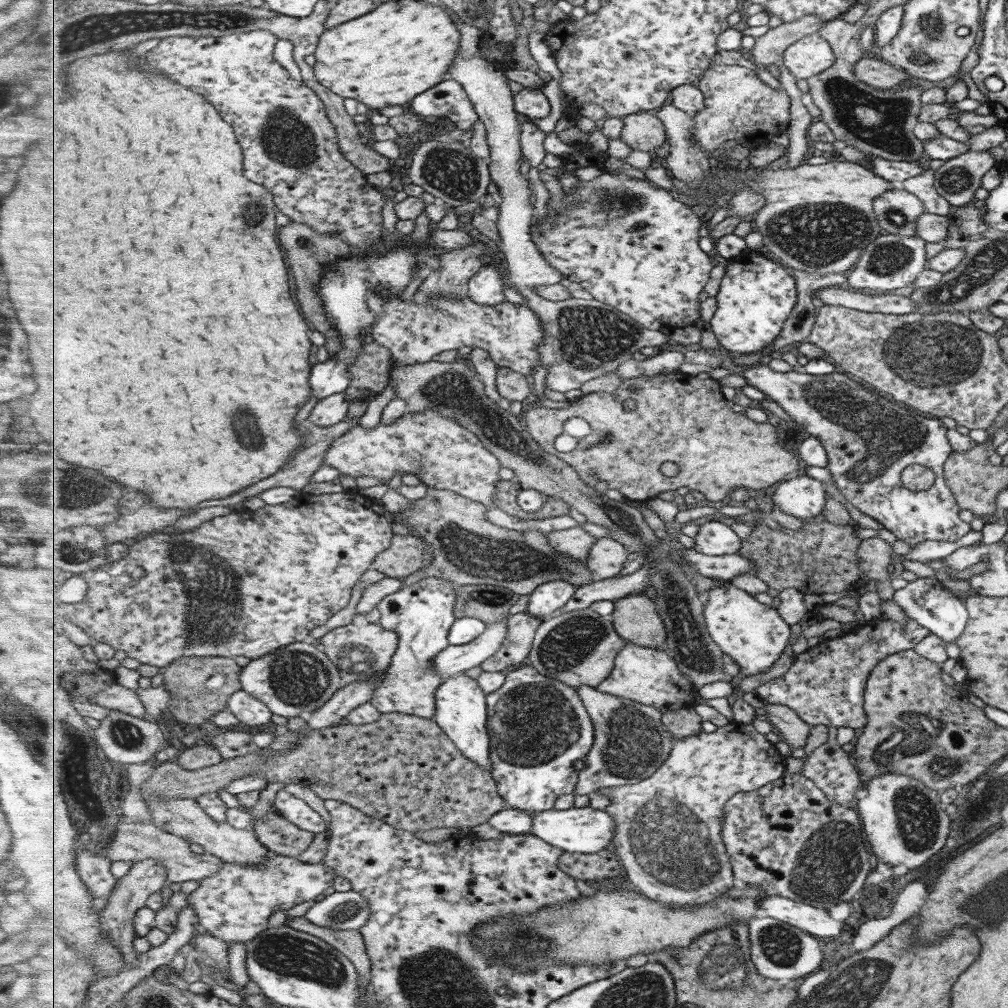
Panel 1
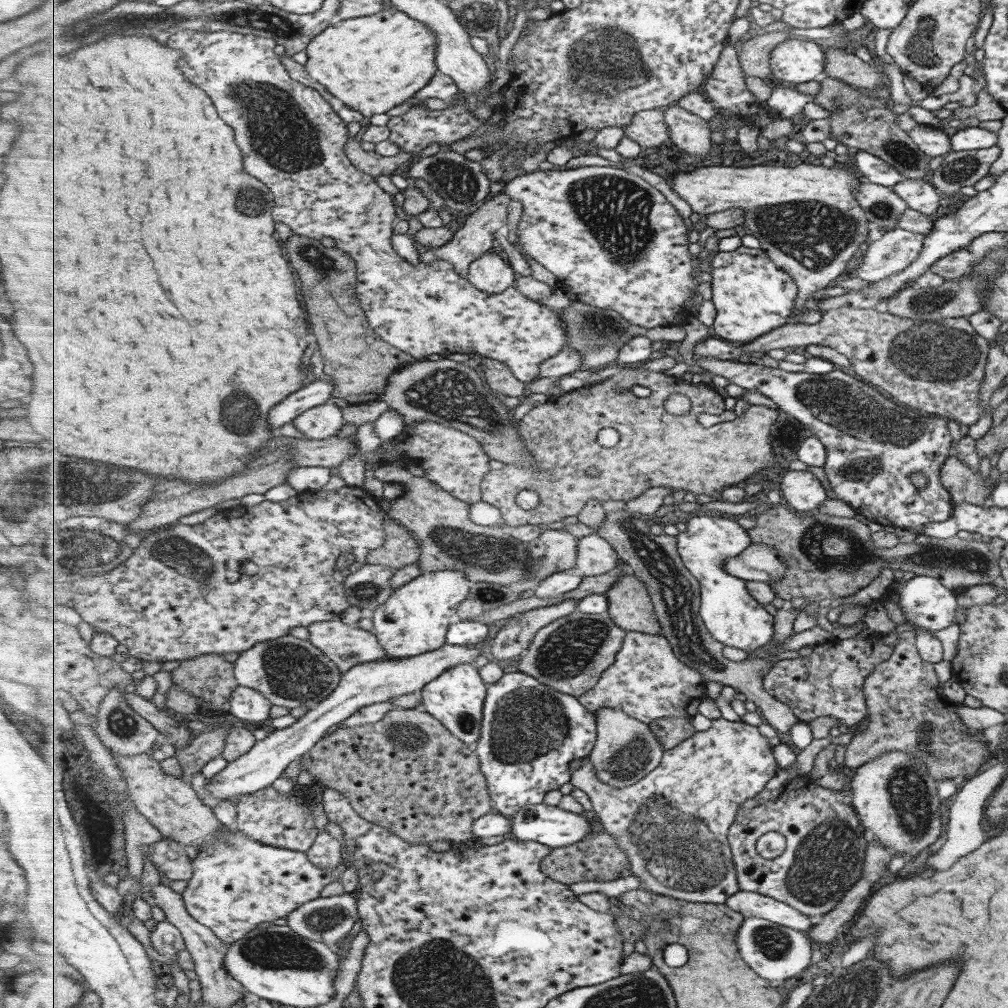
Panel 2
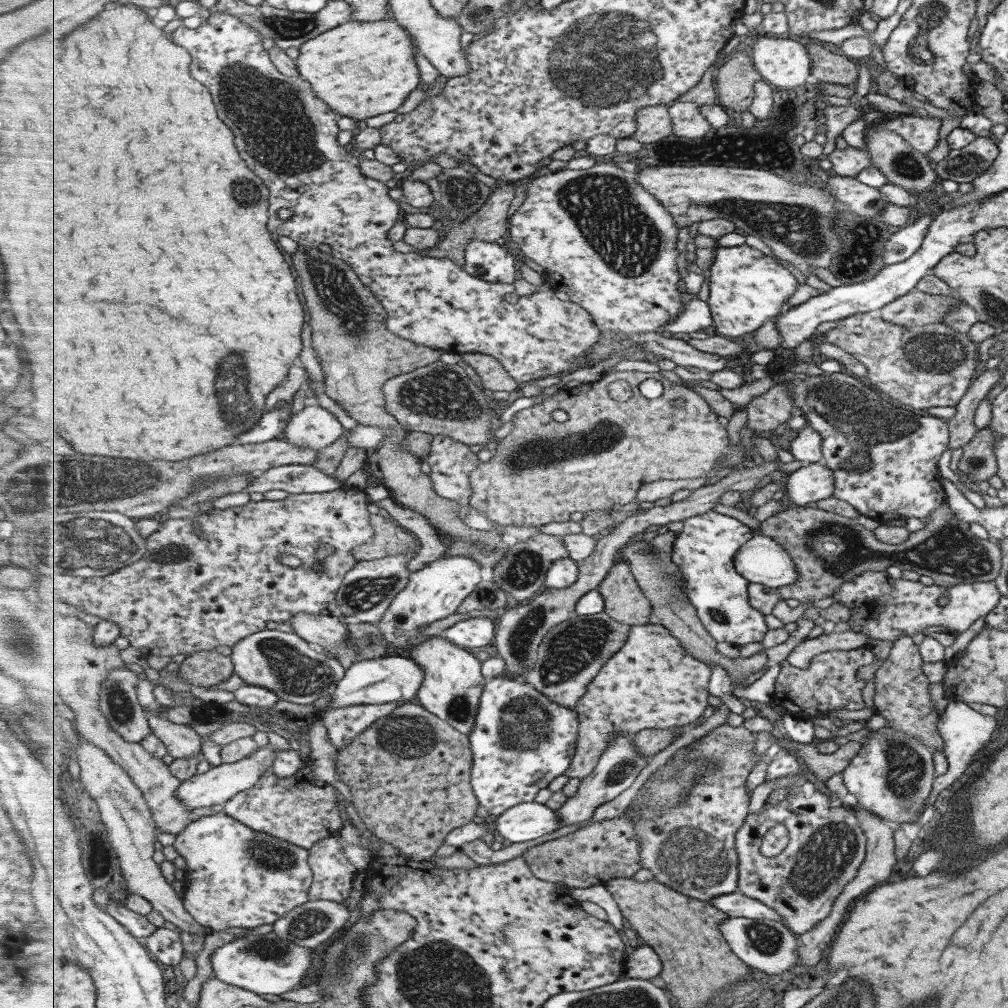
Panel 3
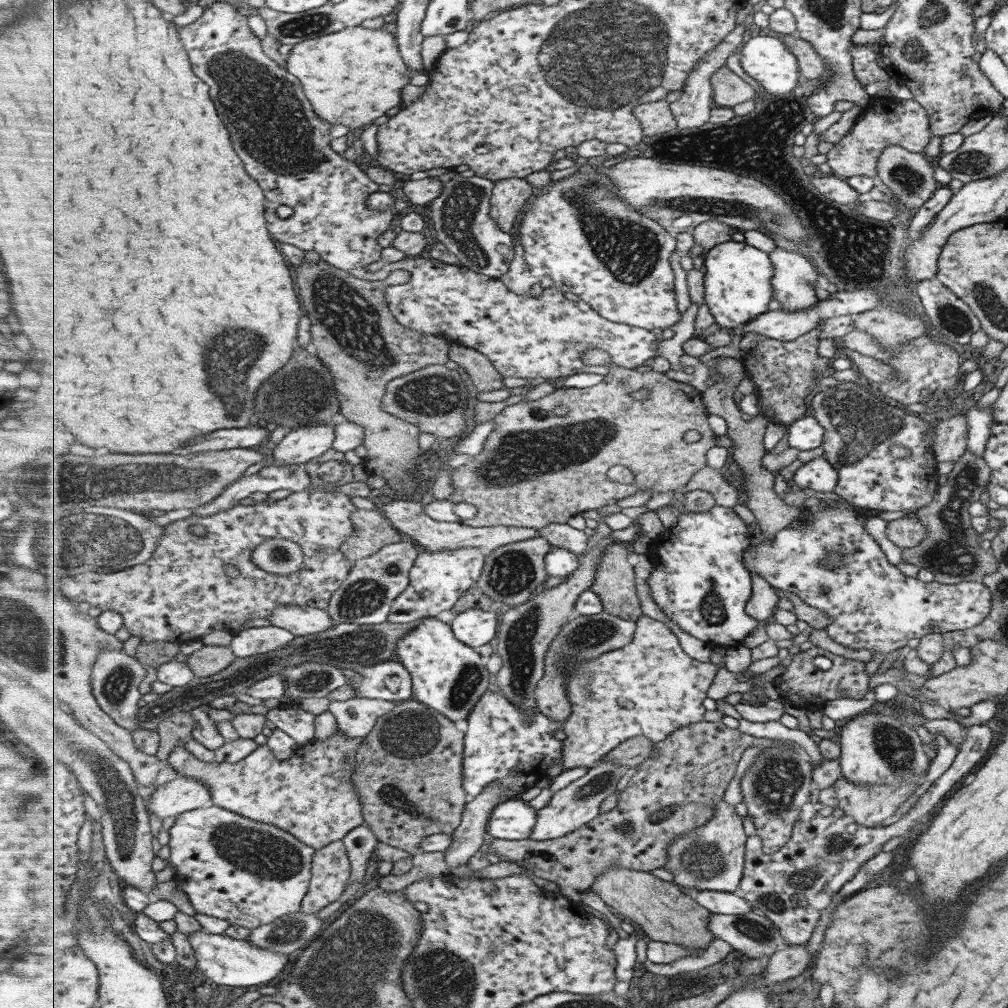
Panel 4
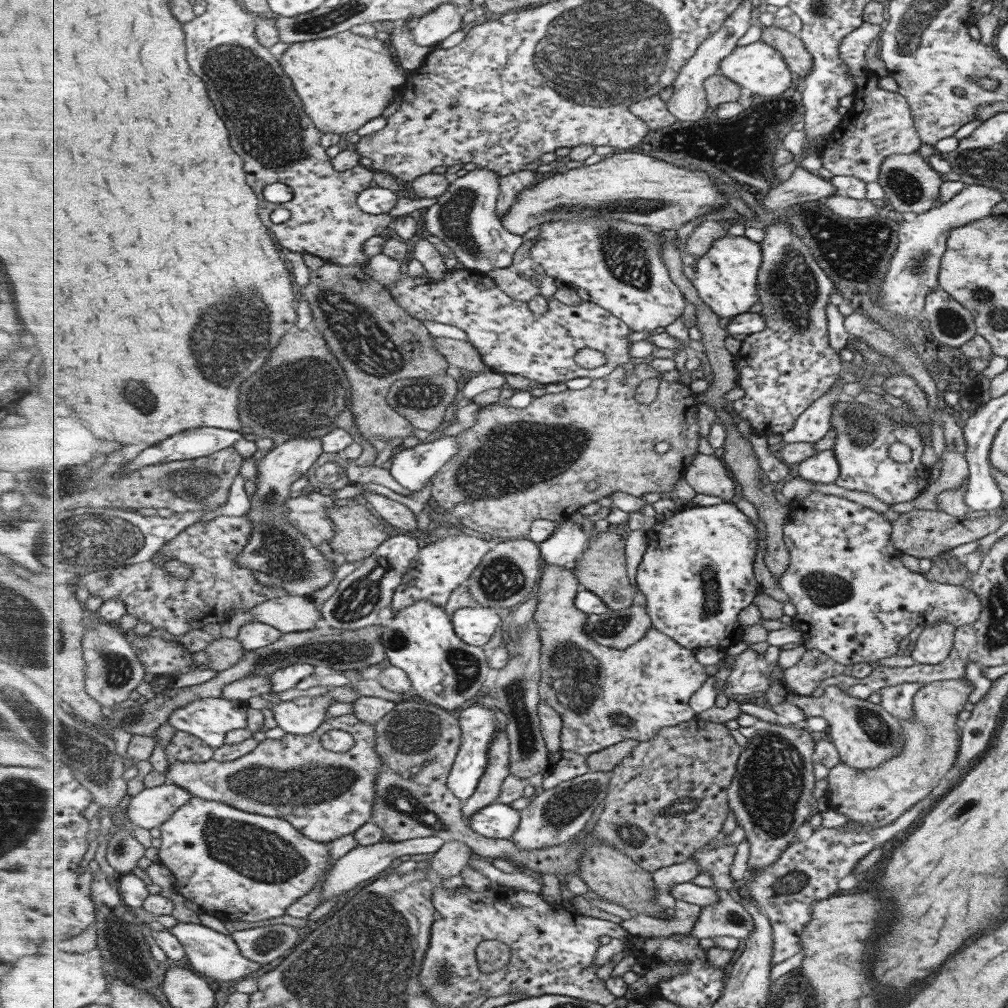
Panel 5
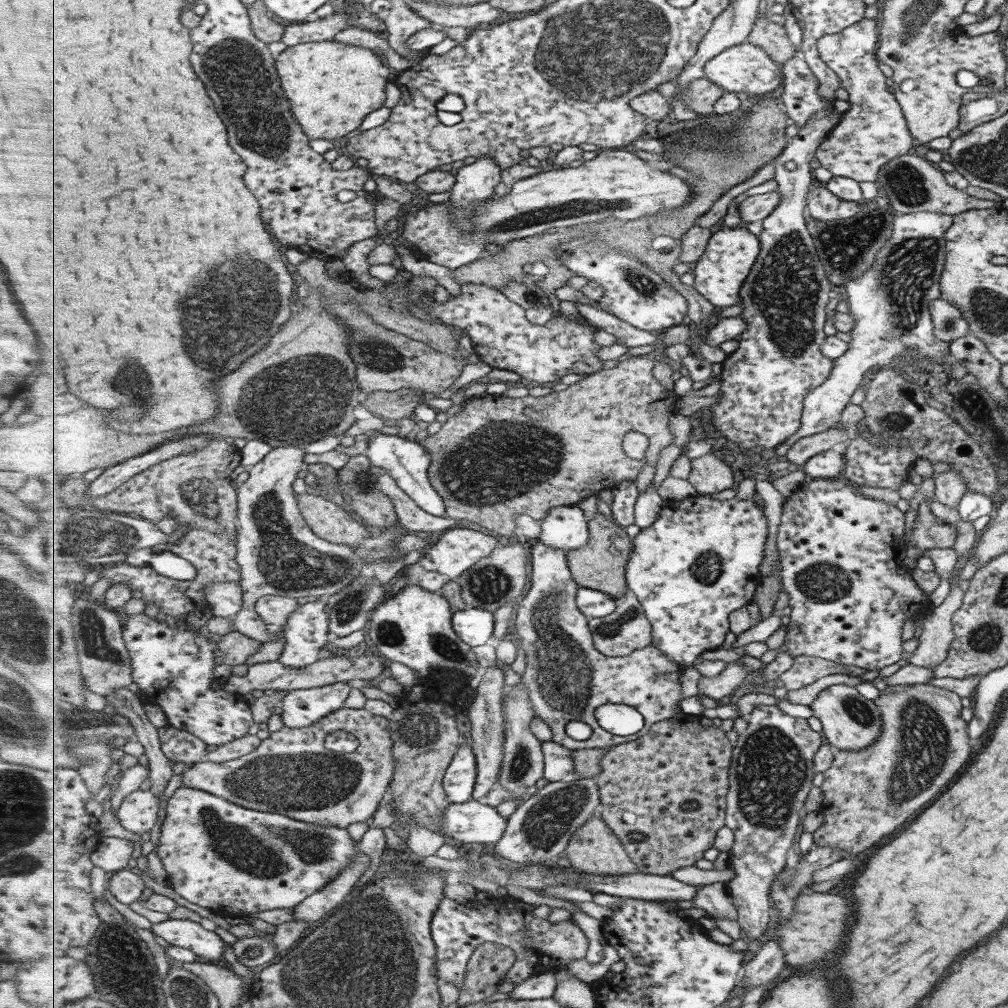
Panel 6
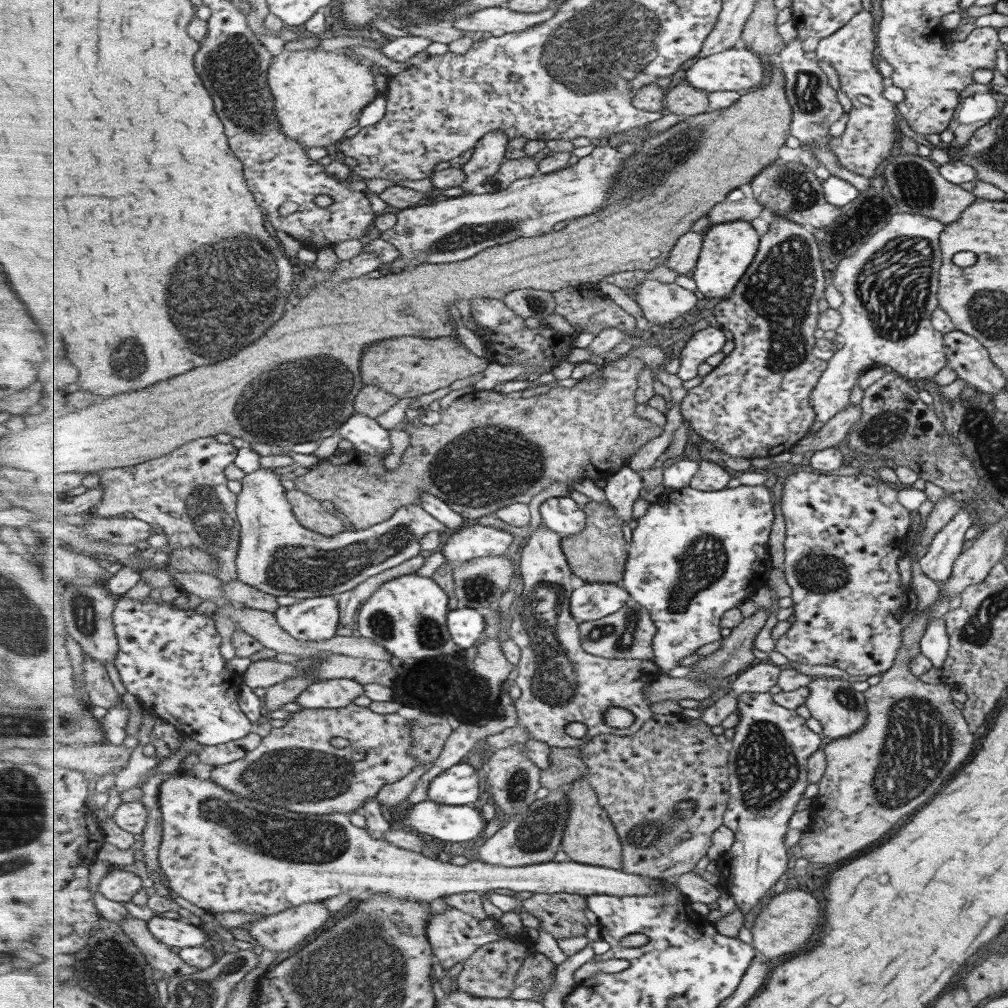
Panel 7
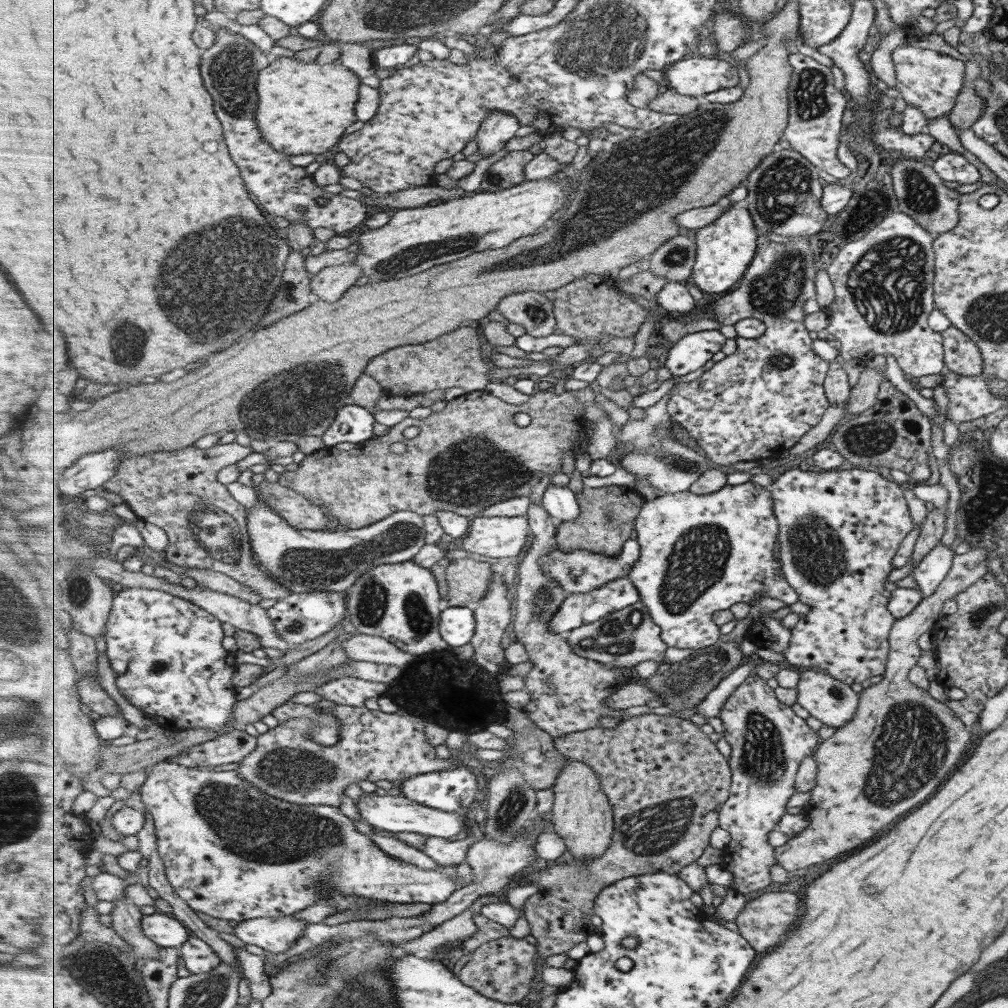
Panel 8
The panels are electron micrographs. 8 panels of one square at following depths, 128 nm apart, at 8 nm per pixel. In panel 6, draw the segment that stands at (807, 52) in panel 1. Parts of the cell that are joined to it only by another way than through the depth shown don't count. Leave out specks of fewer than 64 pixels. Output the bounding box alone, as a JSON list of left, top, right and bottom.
[705,42,786,97]

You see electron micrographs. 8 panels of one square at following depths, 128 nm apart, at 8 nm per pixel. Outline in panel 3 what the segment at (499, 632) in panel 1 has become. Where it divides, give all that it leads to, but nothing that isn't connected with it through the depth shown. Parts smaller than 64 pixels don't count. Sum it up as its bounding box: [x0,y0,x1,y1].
[179,653,424,808]

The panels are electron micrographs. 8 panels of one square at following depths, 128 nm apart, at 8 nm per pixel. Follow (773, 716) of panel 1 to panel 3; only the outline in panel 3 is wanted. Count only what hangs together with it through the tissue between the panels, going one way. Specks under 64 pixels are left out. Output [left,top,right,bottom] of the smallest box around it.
[622,531,769,684]

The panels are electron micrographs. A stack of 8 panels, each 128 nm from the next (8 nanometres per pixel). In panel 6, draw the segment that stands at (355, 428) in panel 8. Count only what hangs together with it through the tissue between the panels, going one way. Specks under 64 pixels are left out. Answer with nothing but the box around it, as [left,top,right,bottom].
[364,430,446,516]

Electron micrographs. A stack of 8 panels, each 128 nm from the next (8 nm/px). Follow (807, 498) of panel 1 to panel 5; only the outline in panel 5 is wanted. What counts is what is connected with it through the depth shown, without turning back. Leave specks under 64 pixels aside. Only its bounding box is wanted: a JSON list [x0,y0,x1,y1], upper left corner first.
[798,450,841,484]

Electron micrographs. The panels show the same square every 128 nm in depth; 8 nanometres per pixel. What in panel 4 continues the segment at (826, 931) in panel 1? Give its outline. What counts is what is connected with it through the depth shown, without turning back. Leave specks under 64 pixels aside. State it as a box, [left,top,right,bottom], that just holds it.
[694,892,752,915]

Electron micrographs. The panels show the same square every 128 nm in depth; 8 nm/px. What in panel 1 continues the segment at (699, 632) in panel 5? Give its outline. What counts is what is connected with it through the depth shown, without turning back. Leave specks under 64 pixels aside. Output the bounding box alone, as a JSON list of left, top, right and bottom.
[693,521,792,676]

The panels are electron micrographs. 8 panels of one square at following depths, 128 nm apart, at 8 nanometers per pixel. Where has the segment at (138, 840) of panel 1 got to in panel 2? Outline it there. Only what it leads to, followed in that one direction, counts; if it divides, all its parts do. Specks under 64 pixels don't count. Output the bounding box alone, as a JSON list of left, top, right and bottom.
[150,836,194,881]

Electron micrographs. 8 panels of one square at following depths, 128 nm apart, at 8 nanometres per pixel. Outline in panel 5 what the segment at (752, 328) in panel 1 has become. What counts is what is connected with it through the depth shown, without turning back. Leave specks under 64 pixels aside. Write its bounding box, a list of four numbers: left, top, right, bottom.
[692,235,763,322]

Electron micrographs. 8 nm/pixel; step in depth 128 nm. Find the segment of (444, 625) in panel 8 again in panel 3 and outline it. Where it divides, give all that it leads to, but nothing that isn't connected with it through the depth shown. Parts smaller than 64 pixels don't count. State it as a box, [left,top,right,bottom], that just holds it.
[443,616,496,650]

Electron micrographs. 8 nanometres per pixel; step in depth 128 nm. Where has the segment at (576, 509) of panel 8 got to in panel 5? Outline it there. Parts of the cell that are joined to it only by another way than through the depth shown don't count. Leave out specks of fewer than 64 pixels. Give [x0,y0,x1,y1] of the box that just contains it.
[540,518,590,565]

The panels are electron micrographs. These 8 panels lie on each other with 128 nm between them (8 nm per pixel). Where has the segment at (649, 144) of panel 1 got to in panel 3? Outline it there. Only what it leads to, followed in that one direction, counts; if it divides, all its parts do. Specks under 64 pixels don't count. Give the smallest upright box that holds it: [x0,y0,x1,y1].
[633,105,674,144]

